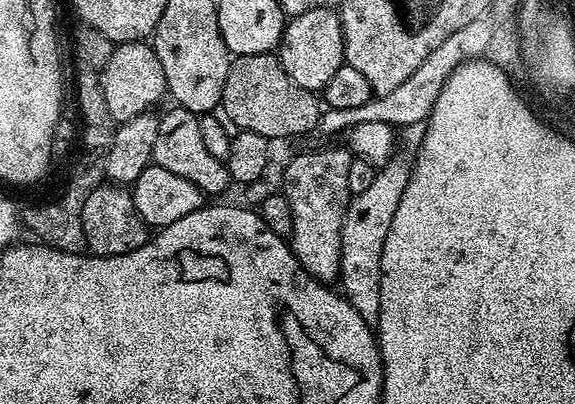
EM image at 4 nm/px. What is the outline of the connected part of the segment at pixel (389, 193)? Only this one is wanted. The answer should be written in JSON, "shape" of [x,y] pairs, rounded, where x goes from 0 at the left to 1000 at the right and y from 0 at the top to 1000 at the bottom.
{"shape":[[[737,307],[704,309],[694,319],[694,369],[711,379],[711,389],[696,374],[685,376],[677,396],[650,426],[649,450],[638,473],[612,480],[597,542],[593,574],[593,673],[590,715],[607,743],[610,760],[635,795],[654,800],[663,767],[663,653],[666,651],[666,601],[673,601],[673,572],[680,564],[680,542],[701,493],[715,426],[713,381],[730,361],[739,332]]]}

